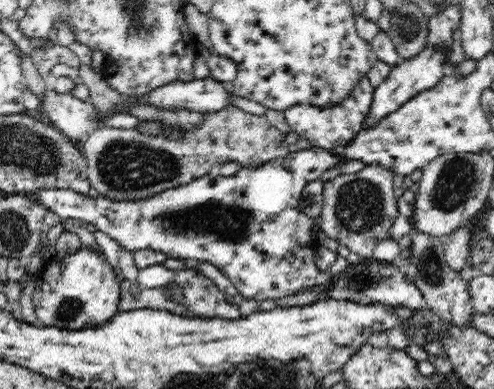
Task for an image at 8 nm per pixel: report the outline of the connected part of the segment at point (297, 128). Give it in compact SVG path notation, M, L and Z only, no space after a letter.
M367 77L360 78L356 88L346 100L340 104L328 106L328 108L316 108L298 104L283 111L285 120L291 130L296 132L304 140L308 140L312 146L331 151L336 146L346 146L362 130L368 109L372 102L373 88Z

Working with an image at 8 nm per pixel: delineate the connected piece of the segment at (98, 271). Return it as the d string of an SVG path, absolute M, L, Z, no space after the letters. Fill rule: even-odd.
M82 248L62 258L50 274L38 275L33 282L32 305L39 326L61 330L92 329L118 313L119 276L105 256L96 254L92 248Z

